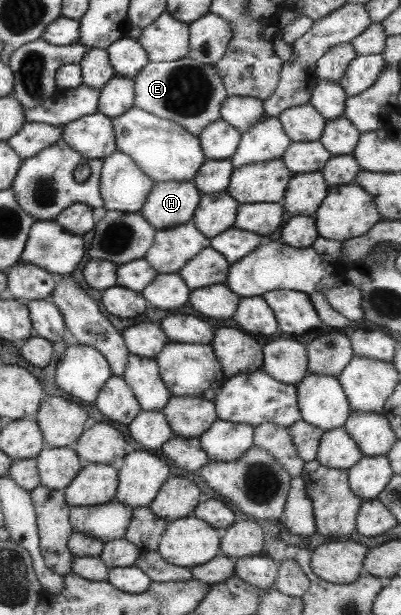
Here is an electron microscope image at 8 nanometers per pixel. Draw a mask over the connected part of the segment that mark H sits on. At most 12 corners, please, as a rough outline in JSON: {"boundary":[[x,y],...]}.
{"boundary":[[192,181],[154,182],[139,213],[155,230],[192,220]]}

